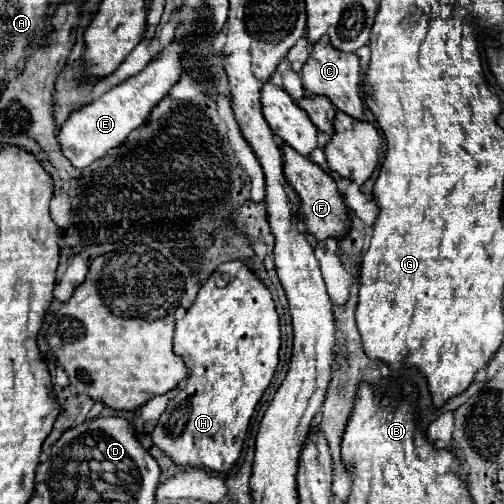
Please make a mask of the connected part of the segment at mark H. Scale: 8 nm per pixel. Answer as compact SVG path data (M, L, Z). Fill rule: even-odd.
M240 261L220 265L202 285L194 305L180 321L176 321L174 353L184 359L190 373L178 385L166 405L166 411L160 415L158 425L152 431L154 445L160 447L176 465L206 467L216 473L230 471L242 453L250 417L260 397L264 395L270 379L274 377L278 365L278 351L280 321L266 285Z

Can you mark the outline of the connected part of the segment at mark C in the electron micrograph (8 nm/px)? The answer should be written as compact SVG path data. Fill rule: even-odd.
M328 37L314 43L314 49L302 67L302 85L308 93L326 95L336 109L352 115L354 119L360 119L364 117L364 101L360 93L362 89L360 83L362 83L362 67L360 67L360 57L356 53L336 51L336 47L332 47Z

